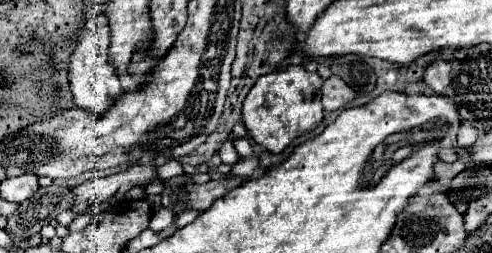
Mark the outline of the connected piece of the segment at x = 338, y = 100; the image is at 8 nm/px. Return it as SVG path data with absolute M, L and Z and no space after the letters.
M330 76L328 80L324 80L324 86L322 86L322 106L324 106L324 110L328 110L328 112L340 110L348 102L352 102L354 96L356 96L356 92L342 78Z

